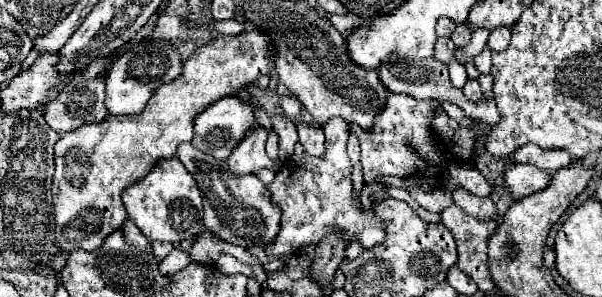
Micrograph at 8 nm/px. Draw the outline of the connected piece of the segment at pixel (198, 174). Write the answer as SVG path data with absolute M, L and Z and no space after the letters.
M190 142L180 144L176 156L198 182L204 202L204 226L210 232L216 232L216 236L222 240L242 248L272 244L280 232L280 208L268 200L268 188L256 176L232 174L228 168L224 168L224 162L202 150L196 150Z

